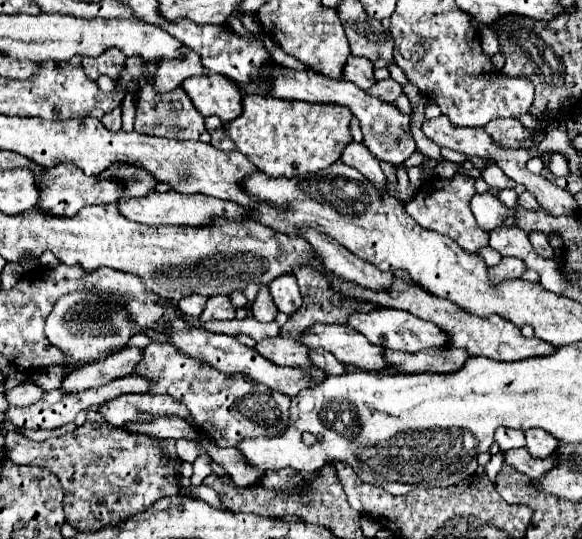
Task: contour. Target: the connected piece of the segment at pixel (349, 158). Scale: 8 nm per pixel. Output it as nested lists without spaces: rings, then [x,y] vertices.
[[[356,142],[348,144],[348,148],[342,154],[342,162],[346,166],[356,168],[360,174],[364,174],[364,178],[374,184],[380,198],[386,194],[386,190],[388,190],[386,188],[386,176],[380,168],[380,162],[364,148],[364,144],[356,144]]]

